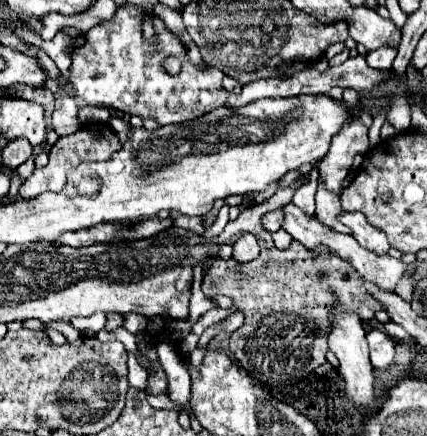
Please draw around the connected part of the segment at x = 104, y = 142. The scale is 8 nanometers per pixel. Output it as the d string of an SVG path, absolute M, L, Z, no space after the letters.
M107 123L83 125L79 131L67 135L67 137L59 137L59 141L53 145L53 149L49 153L49 163L43 169L33 171L33 175L21 185L19 197L29 199L29 197L37 197L39 193L45 193L45 191L59 193L63 189L63 185L67 183L69 169L73 169L85 161L107 161L107 157L111 157L119 149L121 149L121 141L119 141L117 133Z

